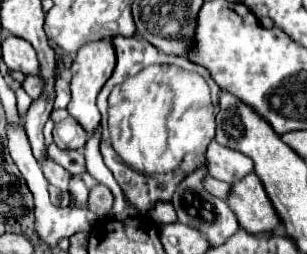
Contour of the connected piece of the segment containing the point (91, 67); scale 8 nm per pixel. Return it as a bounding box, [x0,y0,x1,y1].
[67,40,115,136]

